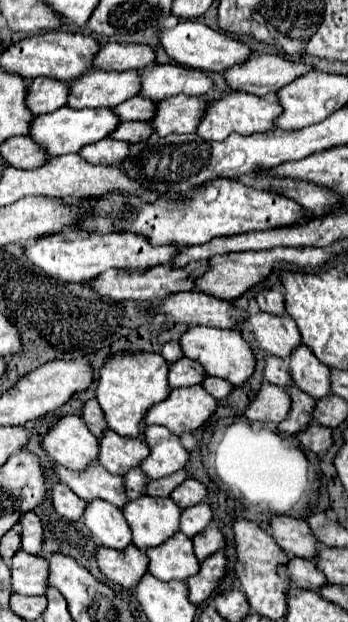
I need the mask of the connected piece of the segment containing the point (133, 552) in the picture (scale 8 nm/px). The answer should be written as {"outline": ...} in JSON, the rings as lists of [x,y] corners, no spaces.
{"outline":[[[132,544],[128,546],[128,550],[114,550],[100,546],[96,548],[96,562],[100,572],[108,580],[122,584],[124,588],[132,588],[136,586],[136,578],[140,578],[140,574],[146,574],[148,558]]]}

